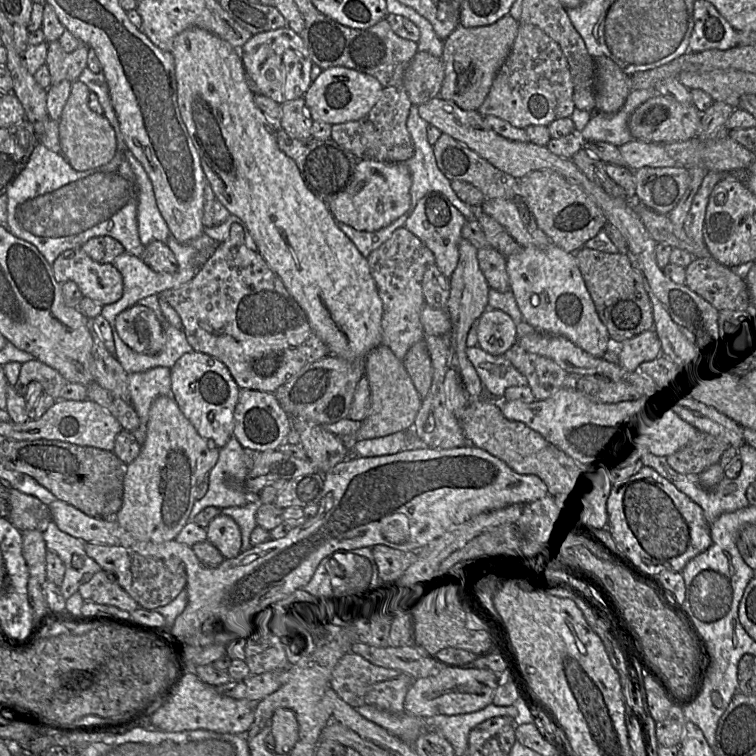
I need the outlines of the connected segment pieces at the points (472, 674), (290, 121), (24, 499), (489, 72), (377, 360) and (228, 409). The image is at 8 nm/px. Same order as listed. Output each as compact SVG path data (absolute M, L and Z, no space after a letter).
M444 667L428 677L415 679L404 700L404 712L417 717L459 715L475 712L492 704L498 676L490 669Z
M303 97L282 104L281 119L278 127L289 136L306 140L312 137L311 127L313 119L306 110Z
M10 488L9 522L20 532L39 530L44 532L52 521L49 505L38 498Z
M509 14L491 25L457 27L443 42L441 60L445 75L438 97L455 103L463 110L477 111L508 57L519 27L519 21Z
M379 345L364 357L364 375L371 389L371 405L360 428L352 436L340 437L349 449L351 443L359 440L383 437L398 431L412 433L412 426L422 402L403 365L403 360L398 359L384 345Z
M192 351L176 361L170 379L173 398L184 416L200 436L223 448L233 436L234 411L240 394L229 369L215 357Z

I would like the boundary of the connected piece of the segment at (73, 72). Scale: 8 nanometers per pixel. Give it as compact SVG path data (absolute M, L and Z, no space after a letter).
M58 40L48 43L48 54L45 65L48 67L51 84L58 84L63 80L77 81L82 71L87 68L88 46L66 52Z

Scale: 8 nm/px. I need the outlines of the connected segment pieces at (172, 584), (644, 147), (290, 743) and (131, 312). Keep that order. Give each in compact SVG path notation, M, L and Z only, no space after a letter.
M86 543L85 553L95 560L103 571L115 576L119 585L137 602L139 607L155 610L173 601L186 587L187 575L178 558L160 559L141 555L123 546Z
M632 139L619 146L619 151L625 166L633 171L641 167L677 167L677 162L667 154L664 144Z
M277 709L272 716L270 749L275 753L287 754L295 746L299 736L295 713L289 709Z
M133 305L115 319L121 340L133 351L157 354L164 346L164 333L154 312L145 306Z

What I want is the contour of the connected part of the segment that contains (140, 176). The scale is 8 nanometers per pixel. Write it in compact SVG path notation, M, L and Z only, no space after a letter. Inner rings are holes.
M125 150L125 155L139 186L137 207L139 239L144 246L152 241L161 241L167 244L170 232L156 205L152 183L143 166L131 151Z

